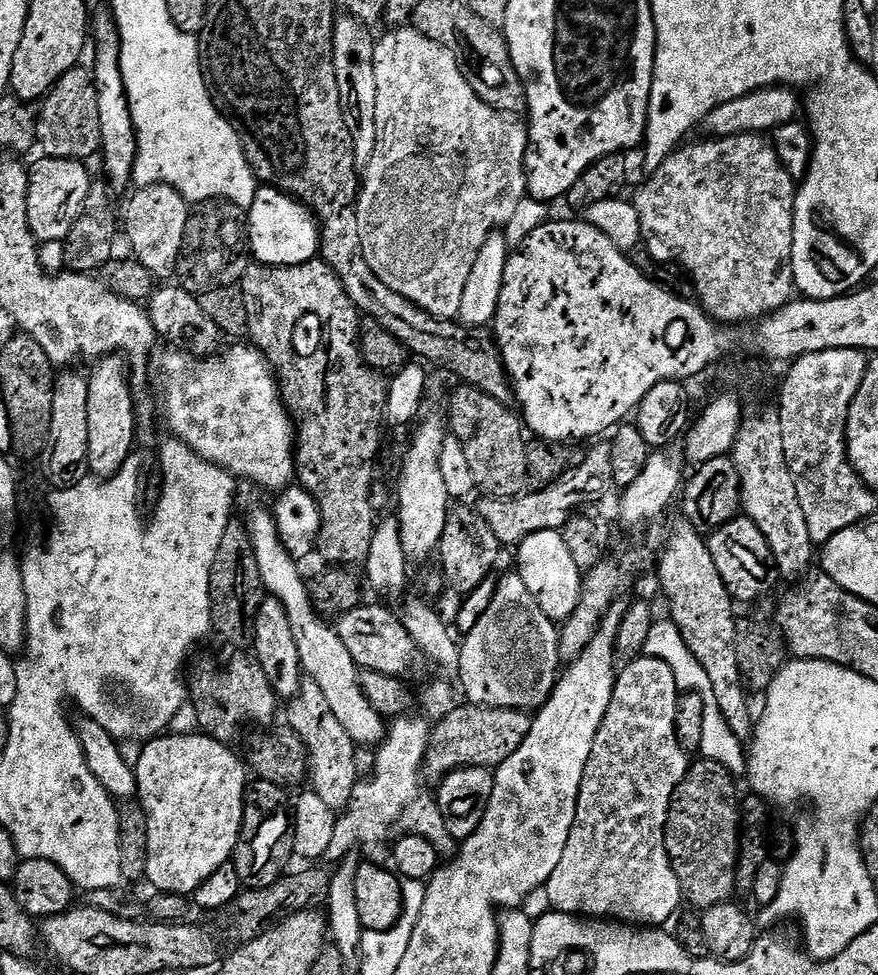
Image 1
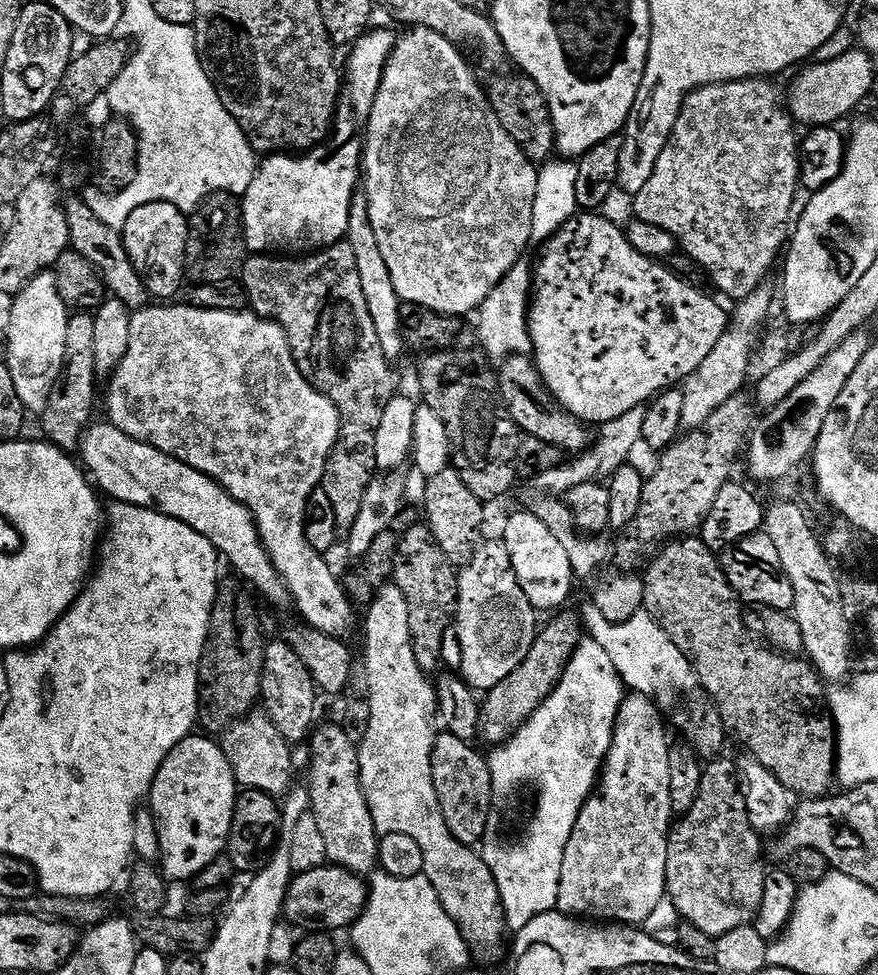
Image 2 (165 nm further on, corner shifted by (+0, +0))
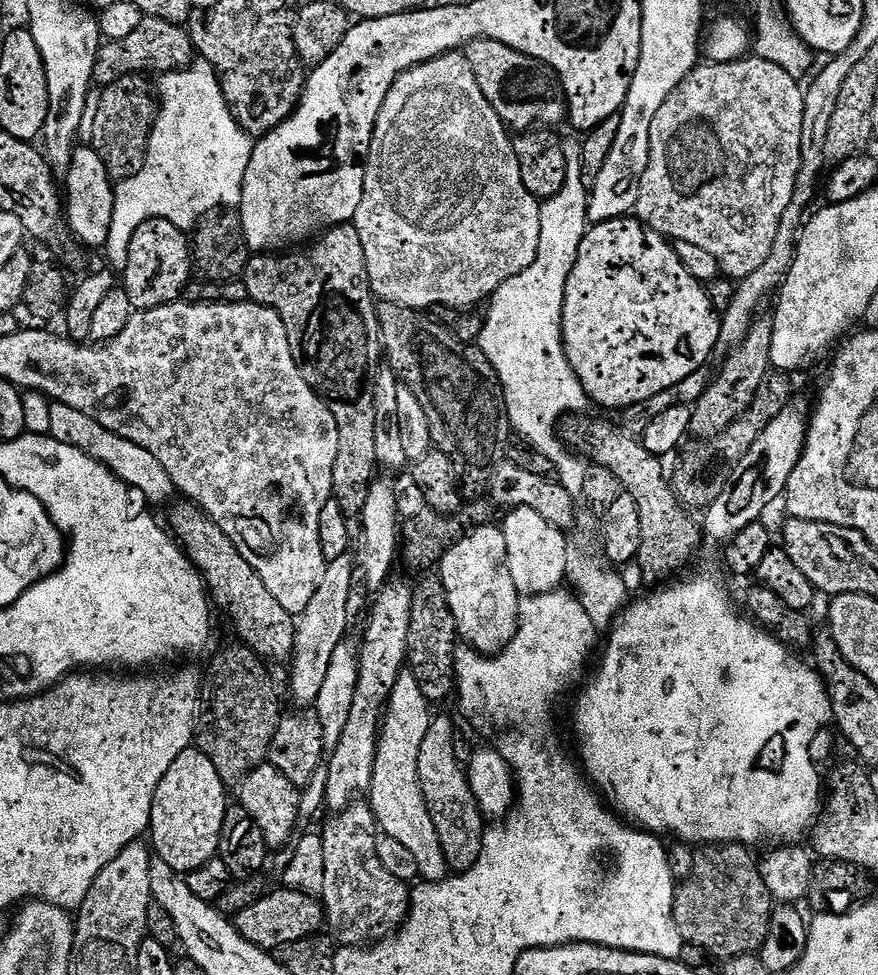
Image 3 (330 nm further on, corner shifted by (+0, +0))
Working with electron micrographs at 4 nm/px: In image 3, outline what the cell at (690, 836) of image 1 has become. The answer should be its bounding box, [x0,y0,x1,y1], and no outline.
[674,844,774,958]

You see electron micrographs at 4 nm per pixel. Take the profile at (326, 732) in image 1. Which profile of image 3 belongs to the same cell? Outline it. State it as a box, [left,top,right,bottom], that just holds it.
[322,798,410,946]

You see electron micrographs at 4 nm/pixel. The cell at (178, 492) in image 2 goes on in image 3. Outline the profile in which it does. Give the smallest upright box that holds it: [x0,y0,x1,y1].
[50,403,174,505]

